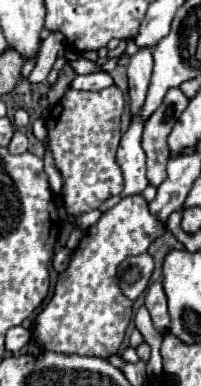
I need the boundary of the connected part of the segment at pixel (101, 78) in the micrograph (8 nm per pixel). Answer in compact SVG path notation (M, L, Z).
M93 73L93 75L77 75L71 87L81 91L101 91L111 85L113 85L113 79L109 73Z

